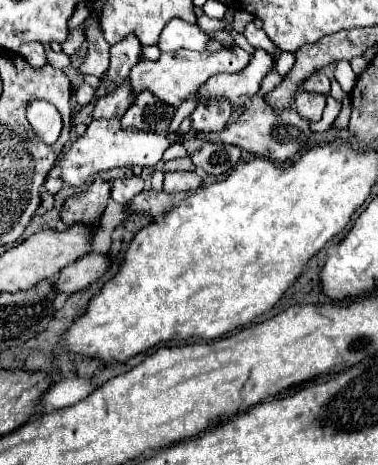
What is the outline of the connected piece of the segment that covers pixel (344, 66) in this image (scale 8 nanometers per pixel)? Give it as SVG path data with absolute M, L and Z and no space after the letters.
M338 62L334 74L336 74L336 80L338 80L338 84L342 86L342 90L344 90L346 94L350 94L350 90L354 88L354 82L356 82L356 74L354 74L354 70L350 68L350 62Z

